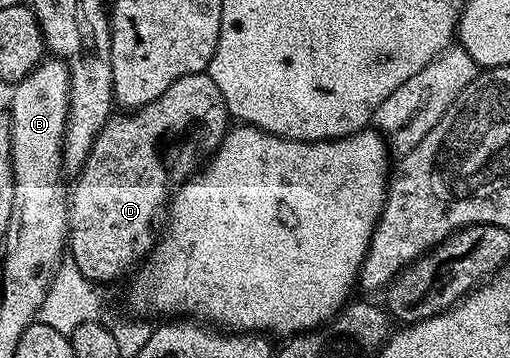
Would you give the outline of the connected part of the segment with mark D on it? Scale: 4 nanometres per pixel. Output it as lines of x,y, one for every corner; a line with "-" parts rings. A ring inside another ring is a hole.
207,71
186,74
182,78
178,78
178,82
174,82
174,86
168,87
166,89
166,94
154,98
154,102
129,111
127,114
120,115
124,116
119,116
119,114
113,115
108,123
104,125
102,131
96,136
96,141
84,163
84,167
79,171
78,176
80,176
80,178
77,180
76,186
71,187
70,203
68,206
69,234
67,247
70,249
70,258
78,266
78,270
85,278
100,286
104,286
107,280
116,280
119,276
124,275
127,277
129,273
147,257
148,253
156,247
156,241
158,239
156,219
158,219
159,216
161,219
166,205
172,199
173,192
175,192
184,181
192,179
192,177
211,160
215,152
220,149
220,144
224,141
224,135
228,133
230,127
228,107
222,98
222,90
218,90
218,86
214,86
214,78
210,78

